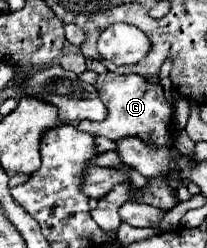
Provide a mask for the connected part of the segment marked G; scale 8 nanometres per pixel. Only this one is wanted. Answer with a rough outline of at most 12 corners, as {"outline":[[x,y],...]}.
{"outline":[[113,72],[95,88],[109,114],[77,130],[171,144],[161,84]]}

